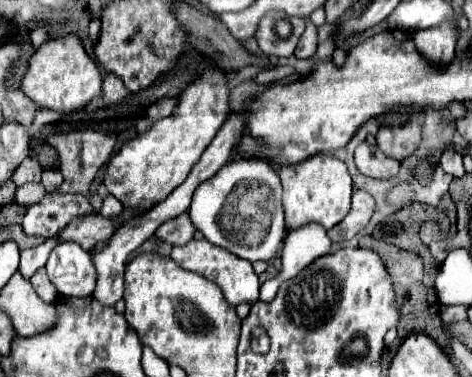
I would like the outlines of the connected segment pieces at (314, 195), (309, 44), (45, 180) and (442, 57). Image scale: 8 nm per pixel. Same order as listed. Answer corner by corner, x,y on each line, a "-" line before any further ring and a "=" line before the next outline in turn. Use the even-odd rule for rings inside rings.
317,154
313,158
307,158
305,162
283,166
279,170
279,178
283,184
283,208
285,208
285,224
289,230
295,230
299,226
305,226
309,222
321,224
325,230
333,228
351,206
351,176
347,172
345,162
341,162
335,156
329,154
=
305,18
305,22
307,22
307,28
305,28
303,38
299,40
299,44
295,48
297,58
311,58
317,50
317,28
311,24
309,18
=
49,168
49,170
45,170
45,172
43,172
41,184
45,186
45,190
47,190
47,192
55,192
55,190
61,186
61,182
63,182
63,174
61,174
59,170
=
439,26
439,30
419,30
413,36
417,50
431,62
435,64
445,64
451,62
455,56
455,30
451,26

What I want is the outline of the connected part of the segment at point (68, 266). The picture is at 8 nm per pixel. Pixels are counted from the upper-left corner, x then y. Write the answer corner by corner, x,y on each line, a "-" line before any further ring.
61,242
53,248
47,264
45,264
45,270
47,270
47,276
51,280
51,284
57,288
57,292
61,296
77,296
77,298
83,298
83,296
91,296
93,290
95,290
95,266
91,264
91,252
83,250
77,242

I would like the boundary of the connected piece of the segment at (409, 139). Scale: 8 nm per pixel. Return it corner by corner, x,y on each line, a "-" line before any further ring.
419,112
411,118
409,124
401,126
401,128
381,128
377,132
377,146
381,148
381,152
399,162
407,160
415,152
415,148
421,140
423,118
425,118
425,114

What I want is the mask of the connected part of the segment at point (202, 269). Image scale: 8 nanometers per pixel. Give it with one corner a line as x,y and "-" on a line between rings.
191,240
185,246
175,246
171,252
171,258
185,270
193,270
207,280
213,280
217,286
221,286
225,300
231,306
237,306
241,302
255,302
259,298
259,280
257,274
251,268
251,262
207,242
207,240

